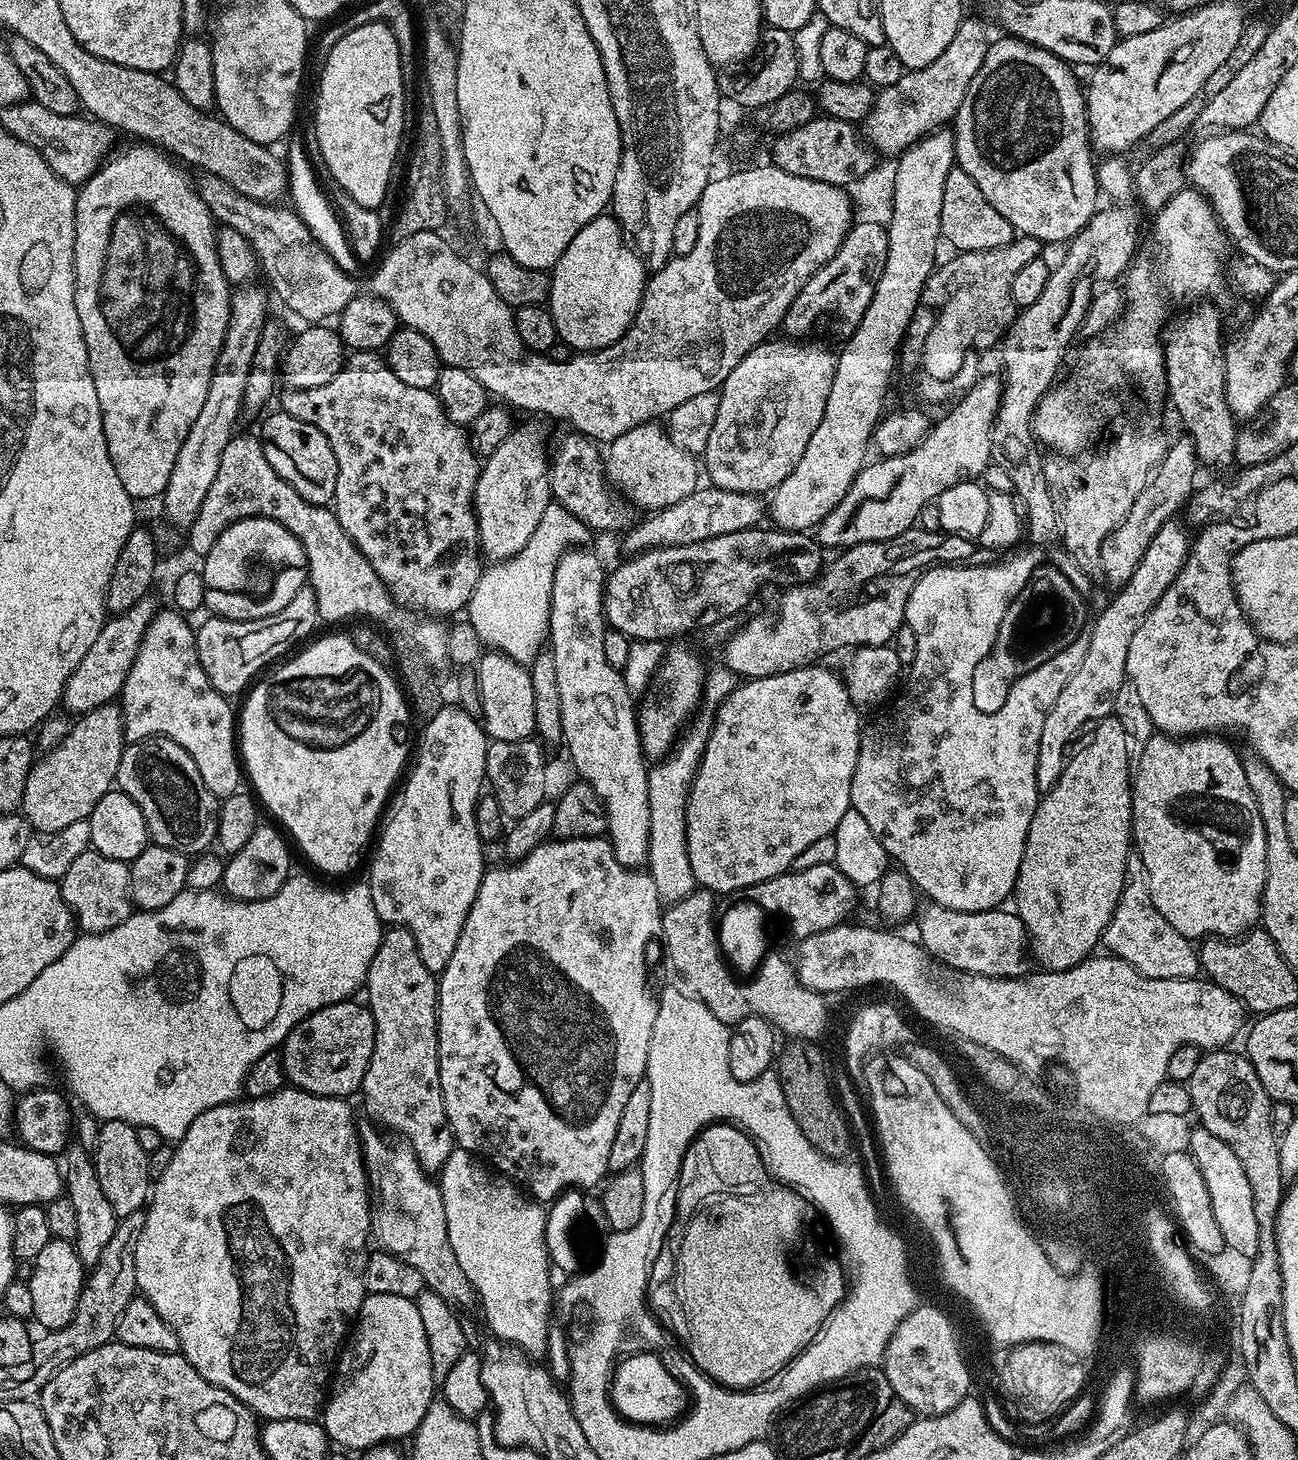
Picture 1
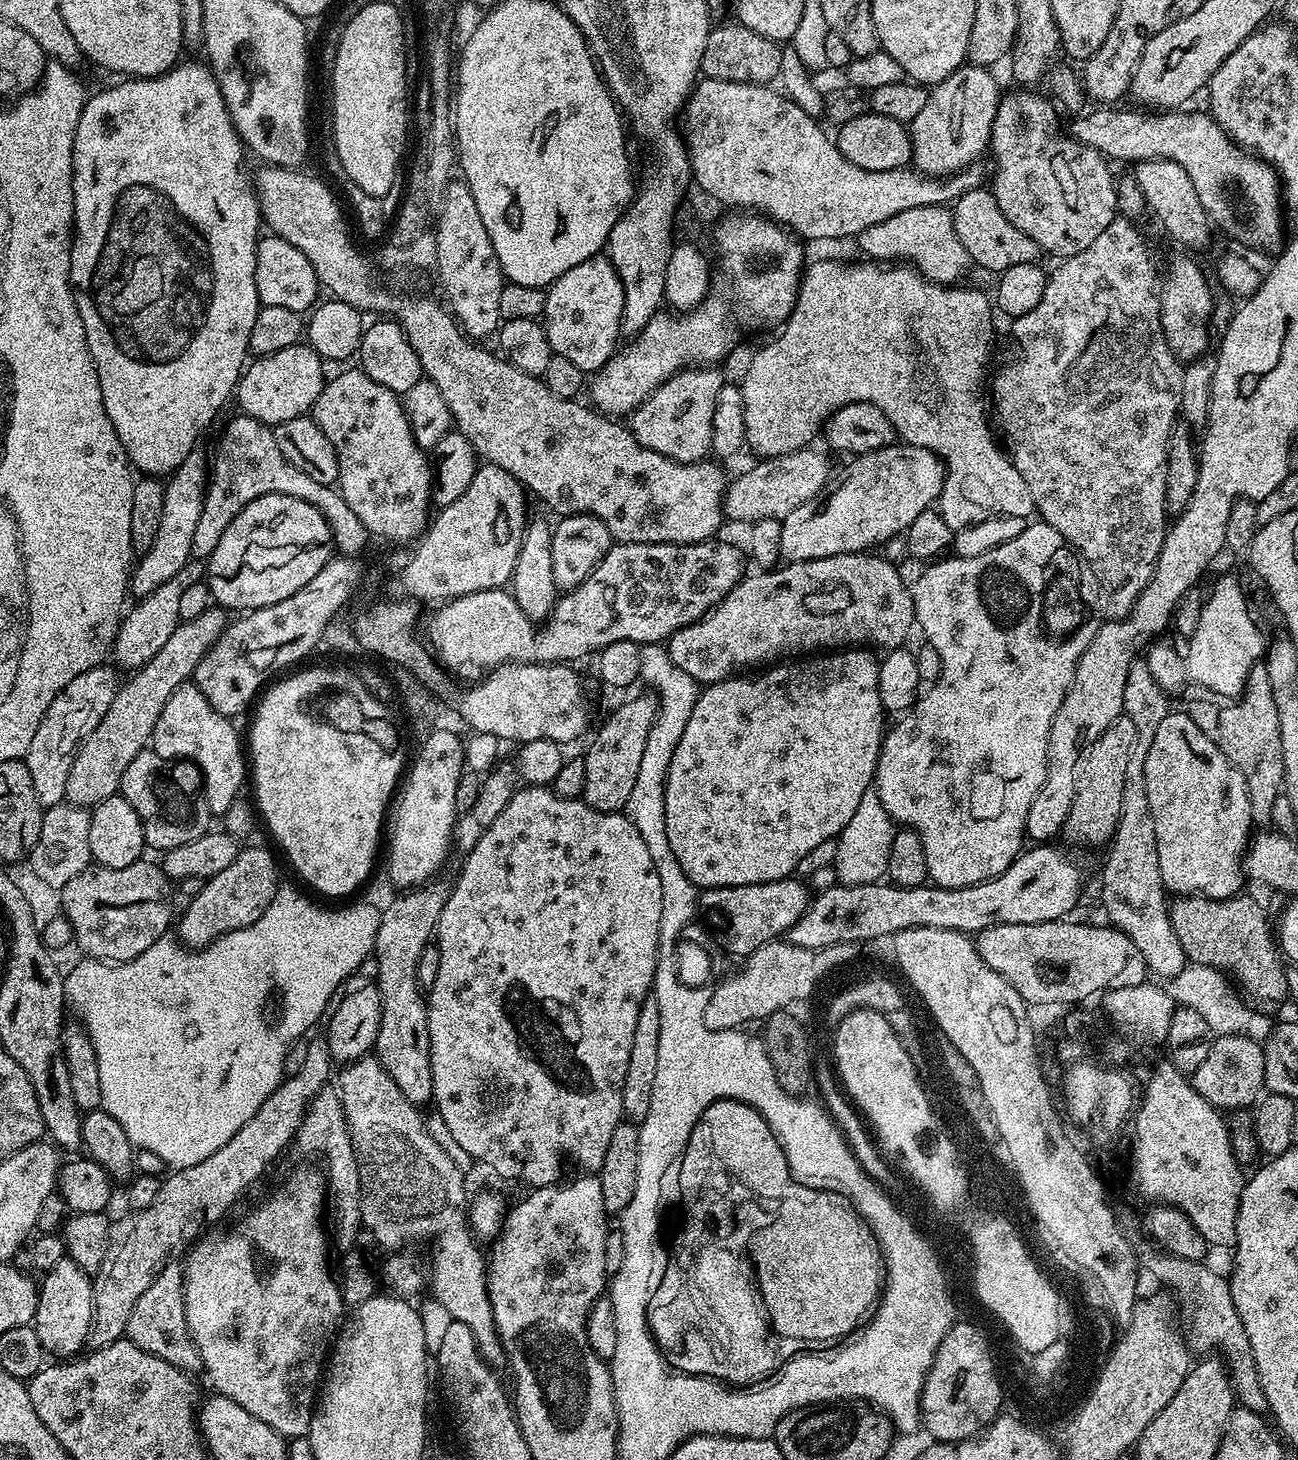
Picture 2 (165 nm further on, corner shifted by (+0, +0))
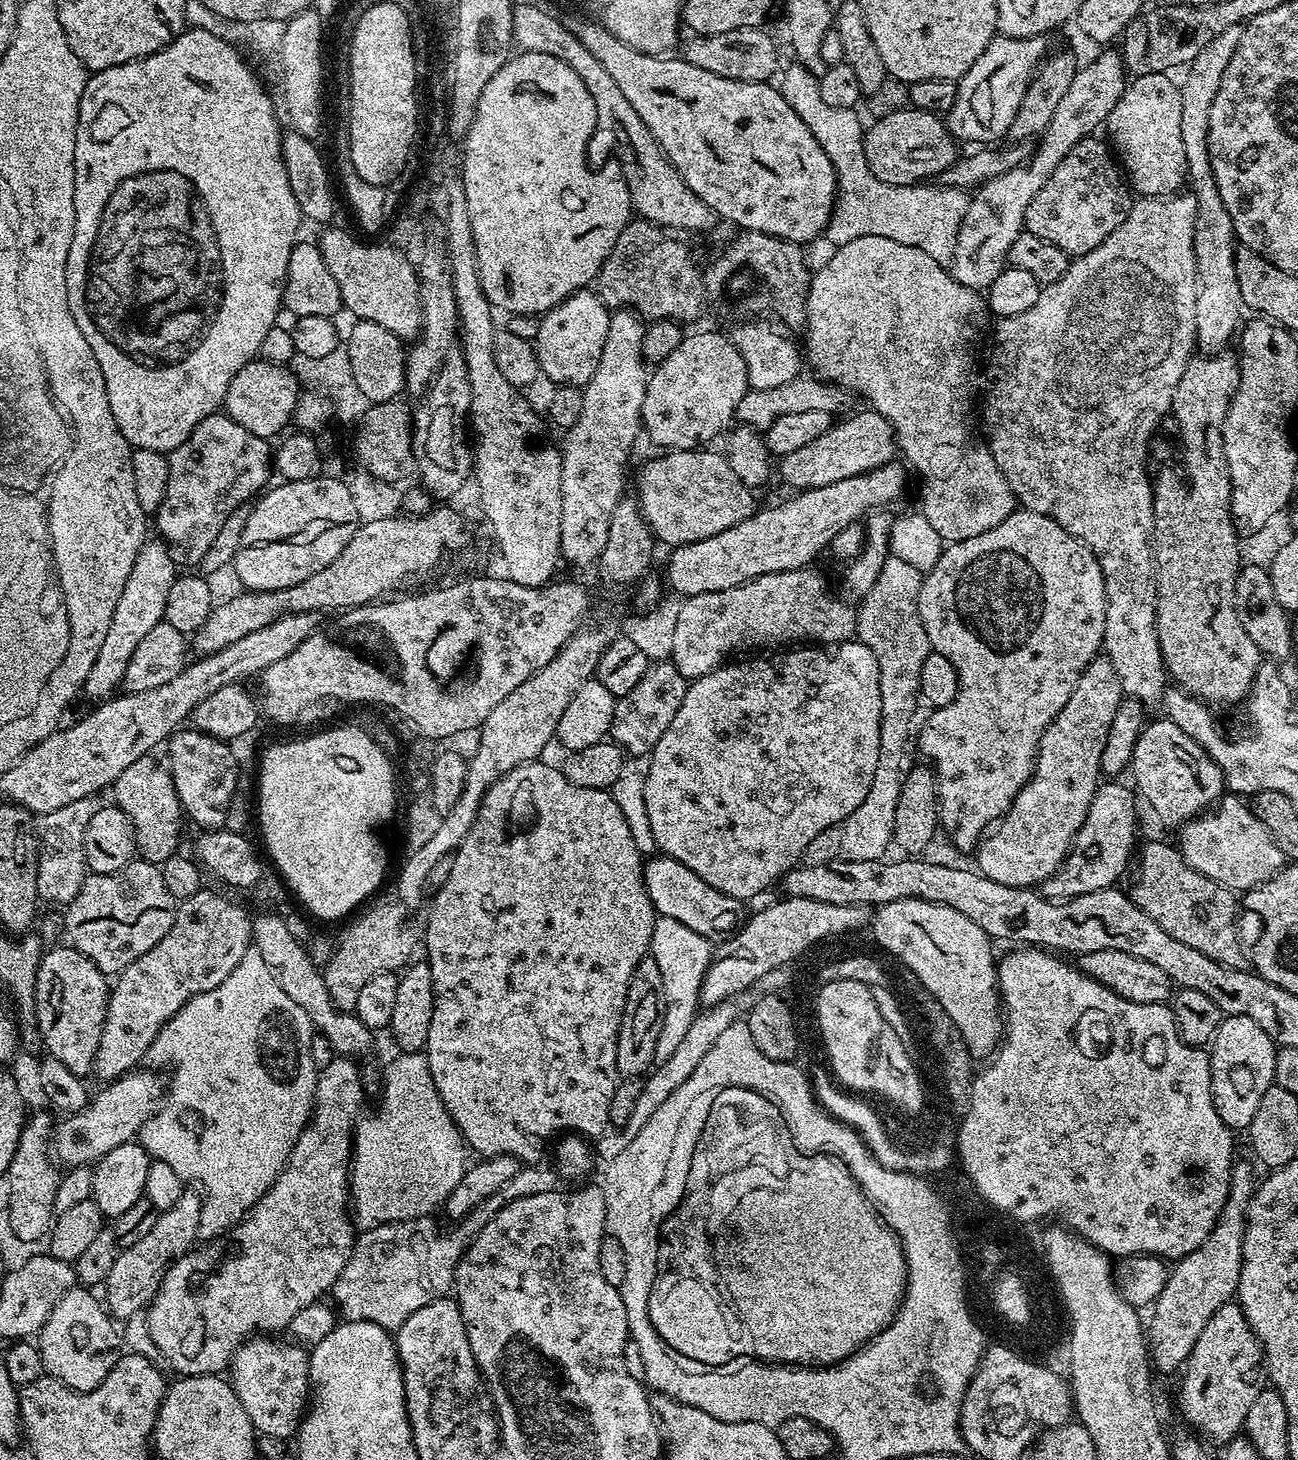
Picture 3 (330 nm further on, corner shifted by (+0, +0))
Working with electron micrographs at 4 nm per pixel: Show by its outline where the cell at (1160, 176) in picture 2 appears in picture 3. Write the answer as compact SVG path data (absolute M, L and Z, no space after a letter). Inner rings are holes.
M1169 73L1146 74L1133 77L1124 89L1122 98L1110 114L1106 130L1110 132L1110 144L1123 170L1129 187L1139 197L1166 197L1177 195L1185 185L1188 167L1182 141L1182 96L1179 83Z

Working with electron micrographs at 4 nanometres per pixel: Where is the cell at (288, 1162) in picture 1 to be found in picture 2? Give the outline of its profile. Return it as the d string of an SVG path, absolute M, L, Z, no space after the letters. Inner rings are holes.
M317 1168L294 1169L289 1174L288 1181L273 1196L266 1197L253 1212L246 1213L229 1232L212 1232L209 1236L201 1235L187 1253L187 1256L189 1255L188 1265L185 1263L182 1268L184 1309L186 1310L188 1333L192 1335L192 1340L200 1355L203 1375L208 1375L209 1382L216 1387L213 1389L219 1395L238 1402L238 1406L242 1406L242 1410L250 1410L250 1414L254 1414L254 1418L262 1418L262 1422L266 1422L266 1426L270 1426L279 1436L285 1438L307 1436L318 1399L318 1389L322 1384L322 1373L325 1371L334 1337L346 1316L346 1305L340 1293L340 1281L334 1275L333 1265L332 1268L328 1265L330 1236L326 1231L326 1178L321 1169Z

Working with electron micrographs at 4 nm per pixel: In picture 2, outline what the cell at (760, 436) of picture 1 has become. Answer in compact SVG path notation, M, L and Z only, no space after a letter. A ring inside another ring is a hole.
M816 260L803 269L800 277L800 293L796 299L794 310L784 321L780 332L769 344L764 344L752 356L748 369L744 372L744 381L739 381L744 407L744 438L747 447L752 447L757 457L767 458L790 454L799 448L807 448L813 443L812 439L821 435L827 420L840 407L848 403L868 402L878 406L888 421L892 423L892 431L903 443L922 446L926 450L936 453L944 464L944 485L940 491L938 511L946 526L953 530L968 528L971 524L980 524L991 516L1001 512L1004 516L1028 516L1034 512L1034 498L1030 498L1030 489L1018 470L1014 470L1012 461L1002 451L993 429L990 427L989 417L986 415L986 376L988 355L992 352L992 312L994 304L976 288L960 288L961 286L945 286L928 281L923 274L912 266L894 268L898 266L881 266L876 262L866 264L843 264L840 260Z

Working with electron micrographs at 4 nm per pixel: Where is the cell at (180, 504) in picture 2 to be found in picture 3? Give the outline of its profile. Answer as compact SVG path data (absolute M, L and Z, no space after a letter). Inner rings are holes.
M149 539L142 550L138 550L134 570L130 570L130 578L126 578L126 587L122 589L122 598L118 598L118 606L114 606L114 618L110 618L106 642L102 642L102 650L98 650L98 658L94 658L94 666L90 666L90 674L86 674L84 679L83 695L88 695L92 702L111 697L123 685L126 666L130 666L130 658L134 658L138 642L142 642L146 633L164 619L166 598L177 575L178 565L170 558L170 550L163 540Z

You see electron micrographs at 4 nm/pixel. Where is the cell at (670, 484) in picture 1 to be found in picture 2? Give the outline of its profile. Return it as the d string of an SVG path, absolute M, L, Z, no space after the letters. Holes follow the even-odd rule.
M697 366L676 372L662 386L655 388L636 411L631 413L630 427L642 446L671 460L695 464L712 451L712 423L715 399L726 383L716 366Z

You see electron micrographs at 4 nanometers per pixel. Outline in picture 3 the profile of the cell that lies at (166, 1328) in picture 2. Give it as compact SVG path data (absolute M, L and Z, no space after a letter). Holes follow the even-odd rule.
M335 1055L328 1066L317 1071L316 1101L312 1107L312 1119L298 1134L288 1164L281 1170L280 1177L273 1182L270 1190L266 1190L264 1197L249 1210L244 1219L238 1221L234 1227L229 1228L223 1236L209 1239L204 1242L204 1245L201 1243L199 1246L193 1247L192 1251L187 1252L182 1258L173 1260L172 1265L166 1270L155 1298L152 1299L152 1303L146 1309L146 1317L148 1316L146 1327L157 1353L161 1357L164 1355L165 1360L176 1371L176 1374L180 1376L215 1376L223 1373L231 1365L233 1356L245 1340L257 1334L279 1333L276 1332L279 1328L280 1331L287 1329L288 1324L294 1318L294 1314L298 1314L298 1310L306 1310L306 1306L310 1306L325 1294L331 1293L338 1274L342 1274L346 1262L350 1262L350 1254L358 1235L358 1228L354 1223L353 1213L350 1211L350 1169L354 1155L354 1129L361 1119L360 1107L364 1104L364 1076L356 1064L359 1063L351 1056Z

